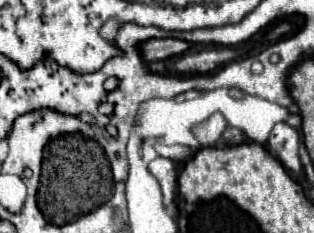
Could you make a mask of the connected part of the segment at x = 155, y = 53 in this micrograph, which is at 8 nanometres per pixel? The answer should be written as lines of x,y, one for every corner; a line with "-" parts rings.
148,39
140,43
140,55
144,61
160,61
168,57
178,57
184,51
188,51
192,43
186,43
182,39

